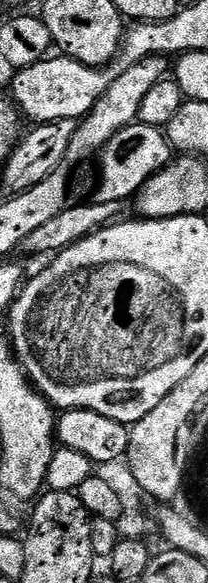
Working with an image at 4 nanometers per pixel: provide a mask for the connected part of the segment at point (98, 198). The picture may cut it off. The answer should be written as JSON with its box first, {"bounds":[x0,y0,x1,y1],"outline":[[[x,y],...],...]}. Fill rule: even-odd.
{"bounds":[93,122,172,203],"outline":[[[132,122],[108,145],[104,145],[102,151],[96,156],[98,163],[98,180],[94,183],[93,202],[107,203],[108,201],[130,201],[137,196],[153,175],[169,167],[172,162],[172,148],[166,139],[163,128],[144,125],[140,122]]]}

